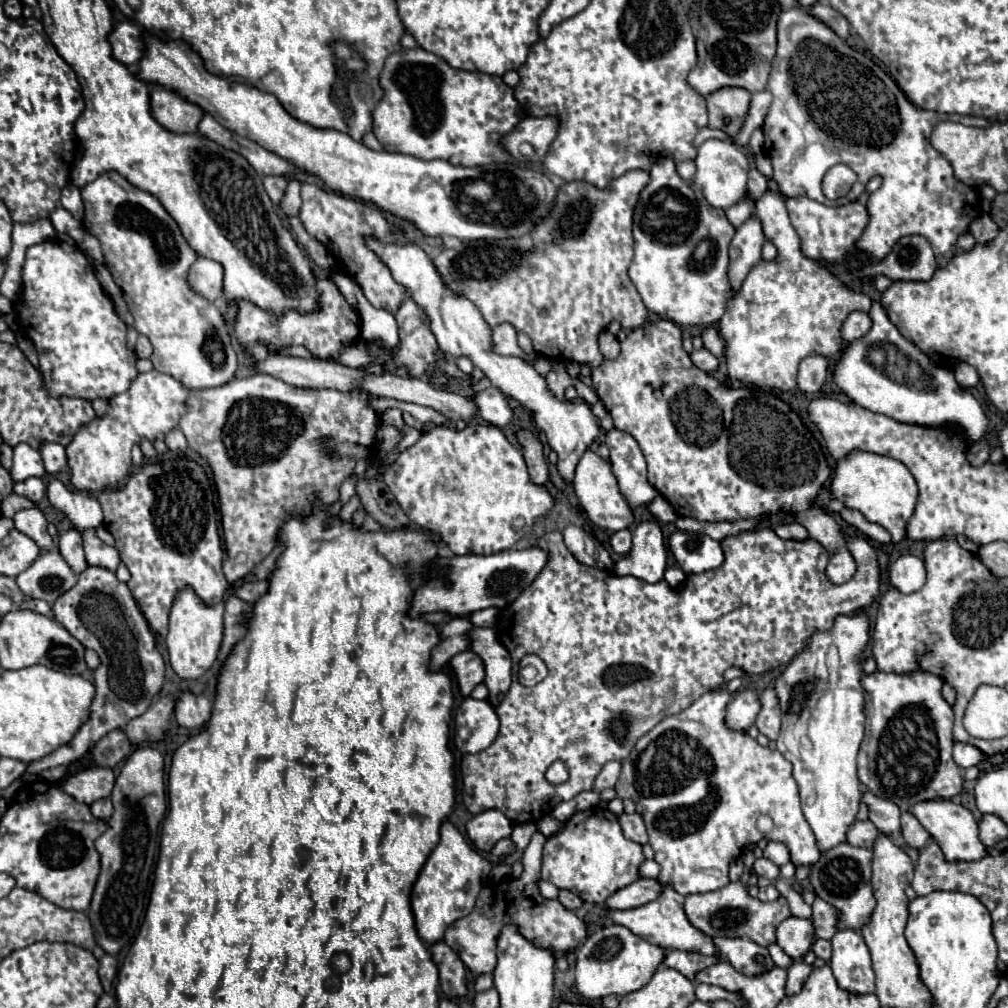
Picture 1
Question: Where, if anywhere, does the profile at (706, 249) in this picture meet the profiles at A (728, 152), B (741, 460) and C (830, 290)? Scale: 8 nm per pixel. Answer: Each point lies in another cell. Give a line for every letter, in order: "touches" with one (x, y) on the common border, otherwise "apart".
A: touches (705, 198)
B: touches (670, 321)
C: touches (724, 310)

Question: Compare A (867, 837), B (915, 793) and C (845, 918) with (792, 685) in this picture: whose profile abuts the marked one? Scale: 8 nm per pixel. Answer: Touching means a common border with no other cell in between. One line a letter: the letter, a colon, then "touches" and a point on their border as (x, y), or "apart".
A: touches (847, 829)
B: touches (863, 695)
C: touches (833, 847)

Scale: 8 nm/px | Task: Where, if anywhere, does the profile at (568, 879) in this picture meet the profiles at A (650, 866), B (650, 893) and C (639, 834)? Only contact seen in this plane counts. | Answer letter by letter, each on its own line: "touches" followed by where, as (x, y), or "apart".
A: touches (638, 868)
B: touches (620, 887)
C: touches (624, 834)

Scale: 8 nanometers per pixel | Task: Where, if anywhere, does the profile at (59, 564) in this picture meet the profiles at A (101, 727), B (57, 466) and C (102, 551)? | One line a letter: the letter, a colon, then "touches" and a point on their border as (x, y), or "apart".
A: touches (66, 591)
B: apart
C: apart

